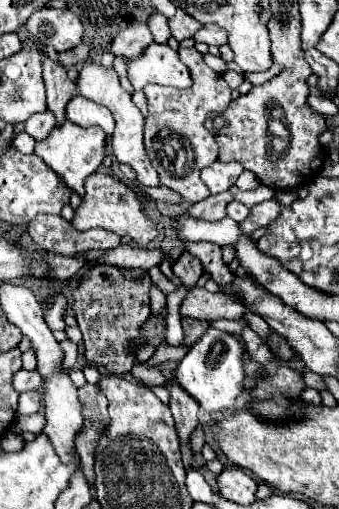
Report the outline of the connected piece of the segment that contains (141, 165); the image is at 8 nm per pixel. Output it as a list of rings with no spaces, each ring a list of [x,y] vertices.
[[[86,61],[82,67],[82,73],[78,77],[78,87],[80,93],[84,97],[90,97],[92,101],[108,107],[114,115],[116,121],[116,129],[112,135],[112,147],[114,147],[114,155],[120,163],[130,165],[136,171],[136,181],[144,187],[158,187],[162,185],[158,179],[156,169],[152,167],[146,151],[144,151],[144,143],[142,143],[142,135],[144,135],[144,115],[138,111],[138,107],[132,103],[132,95],[128,91],[124,91],[120,87],[118,75],[114,69],[104,69],[102,65],[94,65],[92,61]]]

